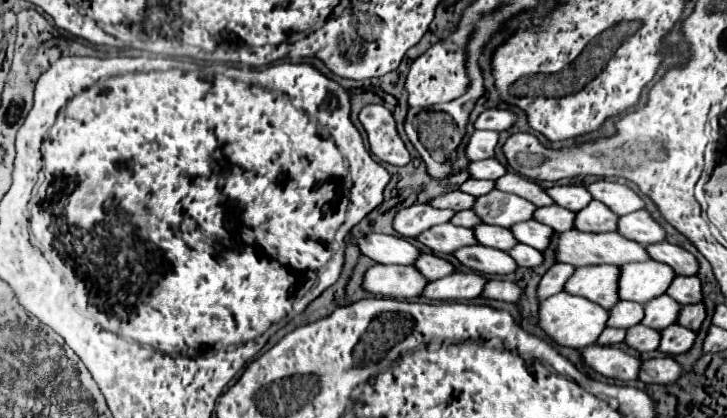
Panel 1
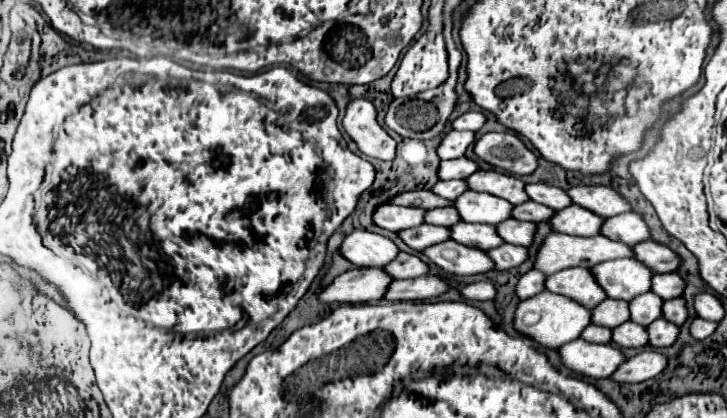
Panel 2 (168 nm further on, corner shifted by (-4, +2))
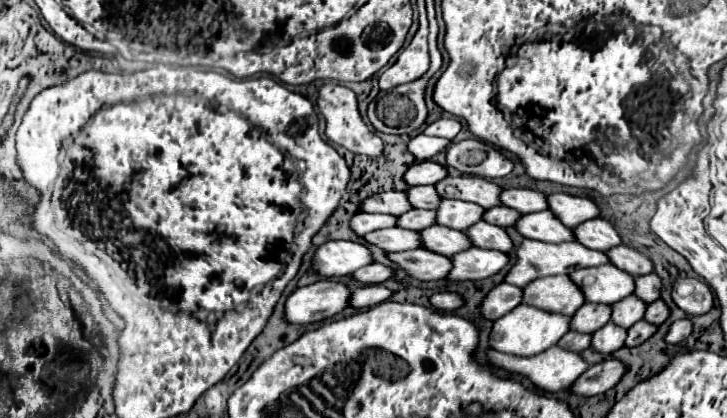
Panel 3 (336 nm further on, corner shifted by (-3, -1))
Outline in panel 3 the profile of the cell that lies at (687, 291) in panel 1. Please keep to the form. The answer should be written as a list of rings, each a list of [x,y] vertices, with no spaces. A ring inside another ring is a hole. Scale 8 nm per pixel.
[[[657,274],[635,278],[635,294],[645,302],[659,300],[661,298],[661,278]]]

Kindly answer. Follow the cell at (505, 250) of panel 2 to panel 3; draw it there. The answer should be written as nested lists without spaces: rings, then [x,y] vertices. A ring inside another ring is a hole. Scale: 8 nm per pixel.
[[[471,248],[471,252],[459,252],[453,256],[455,268],[447,280],[485,280],[509,264],[509,256],[499,250]]]

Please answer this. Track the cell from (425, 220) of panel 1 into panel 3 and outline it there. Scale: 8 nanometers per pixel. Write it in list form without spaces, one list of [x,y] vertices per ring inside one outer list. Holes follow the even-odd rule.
[[[359,212],[351,218],[351,228],[359,234],[365,236],[373,230],[381,230],[381,228],[391,228],[397,226],[399,216],[391,216],[391,214],[367,214],[367,212]]]

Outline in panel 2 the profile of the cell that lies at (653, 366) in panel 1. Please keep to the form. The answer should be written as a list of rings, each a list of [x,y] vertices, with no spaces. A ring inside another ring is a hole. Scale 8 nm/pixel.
[[[642,351],[620,365],[616,373],[612,373],[612,381],[616,383],[642,383],[656,377],[666,367],[666,357],[656,351]]]

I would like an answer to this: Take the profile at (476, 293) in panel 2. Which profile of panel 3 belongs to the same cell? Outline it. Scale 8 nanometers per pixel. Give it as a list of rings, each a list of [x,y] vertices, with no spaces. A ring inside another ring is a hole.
[[[441,290],[435,292],[431,296],[431,306],[437,310],[445,310],[445,312],[453,312],[457,308],[461,308],[465,304],[465,298],[457,292],[449,292],[449,290]]]

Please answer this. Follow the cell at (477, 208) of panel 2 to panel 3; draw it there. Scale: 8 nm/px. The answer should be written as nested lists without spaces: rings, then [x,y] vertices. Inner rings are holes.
[[[443,200],[443,204],[437,208],[437,224],[455,228],[455,230],[467,230],[473,224],[483,220],[483,214],[487,210],[473,202],[463,200]]]

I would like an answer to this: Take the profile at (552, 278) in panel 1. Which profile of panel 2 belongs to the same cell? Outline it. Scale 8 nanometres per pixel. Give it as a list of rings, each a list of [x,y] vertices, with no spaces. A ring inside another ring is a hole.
[[[536,269],[524,273],[524,275],[518,279],[518,283],[516,283],[516,297],[518,297],[520,301],[524,301],[524,299],[534,297],[536,293],[544,291],[544,279],[546,279],[546,275],[540,273],[540,271],[536,271]]]

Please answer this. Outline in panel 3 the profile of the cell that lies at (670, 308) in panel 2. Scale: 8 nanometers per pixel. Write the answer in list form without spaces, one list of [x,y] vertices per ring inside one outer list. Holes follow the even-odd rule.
[[[655,300],[653,304],[647,306],[647,312],[645,312],[647,322],[651,322],[655,326],[661,326],[667,318],[669,318],[669,306],[663,300]]]

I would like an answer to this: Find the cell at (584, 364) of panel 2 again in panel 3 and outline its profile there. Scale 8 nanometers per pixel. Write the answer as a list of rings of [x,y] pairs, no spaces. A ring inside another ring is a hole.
[[[551,346],[547,352],[529,358],[489,350],[489,362],[509,372],[527,376],[533,384],[547,392],[557,392],[575,384],[577,378],[591,368],[591,364],[579,352],[569,352],[561,346]]]

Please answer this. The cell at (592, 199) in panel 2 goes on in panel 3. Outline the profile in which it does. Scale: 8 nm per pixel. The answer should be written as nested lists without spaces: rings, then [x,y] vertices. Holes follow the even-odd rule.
[[[549,194],[549,210],[553,210],[569,228],[599,216],[599,206],[593,200],[573,194]]]

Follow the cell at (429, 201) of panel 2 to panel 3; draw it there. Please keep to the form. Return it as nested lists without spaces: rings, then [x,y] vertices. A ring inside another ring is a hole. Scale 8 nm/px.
[[[381,192],[367,198],[361,204],[361,212],[379,212],[379,214],[405,214],[413,206],[407,198],[407,192]]]

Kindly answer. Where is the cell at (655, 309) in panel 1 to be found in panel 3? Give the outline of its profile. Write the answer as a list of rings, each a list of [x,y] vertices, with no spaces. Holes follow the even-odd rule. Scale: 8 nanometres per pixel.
[[[631,294],[623,300],[619,300],[619,304],[613,304],[611,320],[623,328],[631,328],[635,322],[645,318],[645,310],[647,310],[647,304],[643,300],[639,300],[639,296]]]

